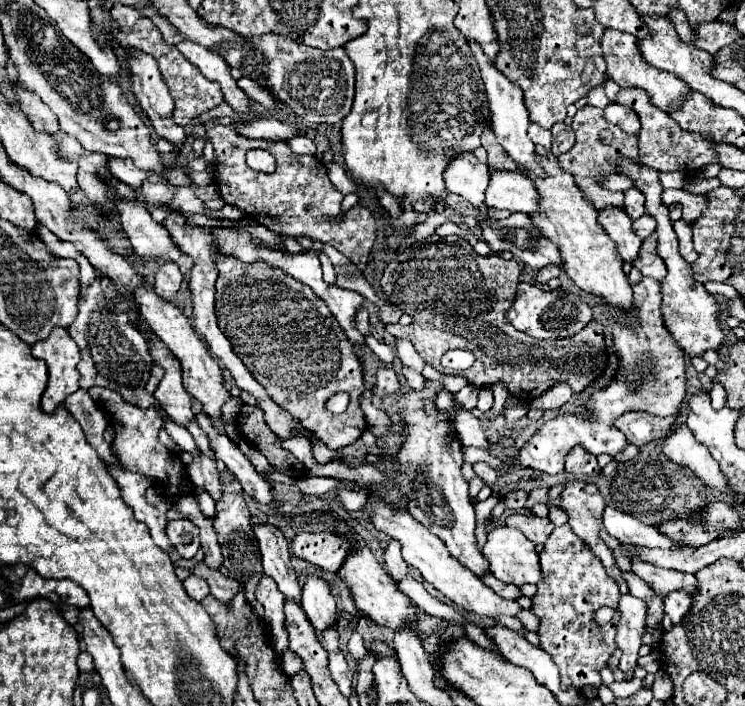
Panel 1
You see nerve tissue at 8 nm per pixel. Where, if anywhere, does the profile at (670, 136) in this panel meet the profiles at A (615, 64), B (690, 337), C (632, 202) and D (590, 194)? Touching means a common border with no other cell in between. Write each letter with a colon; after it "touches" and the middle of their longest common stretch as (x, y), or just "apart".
A: touches (649, 98)
B: touches (650, 167)
C: apart
D: touches (638, 149)

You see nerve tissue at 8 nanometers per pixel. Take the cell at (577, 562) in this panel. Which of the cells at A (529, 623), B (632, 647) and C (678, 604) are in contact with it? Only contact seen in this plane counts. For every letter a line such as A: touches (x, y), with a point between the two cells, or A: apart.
A: touches (538, 618)
B: touches (618, 621)
C: apart

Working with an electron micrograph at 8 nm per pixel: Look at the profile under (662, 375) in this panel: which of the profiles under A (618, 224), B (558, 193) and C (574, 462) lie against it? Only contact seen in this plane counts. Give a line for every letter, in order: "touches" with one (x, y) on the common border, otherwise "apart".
A: apart
B: touches (621, 306)
C: touches (579, 447)

